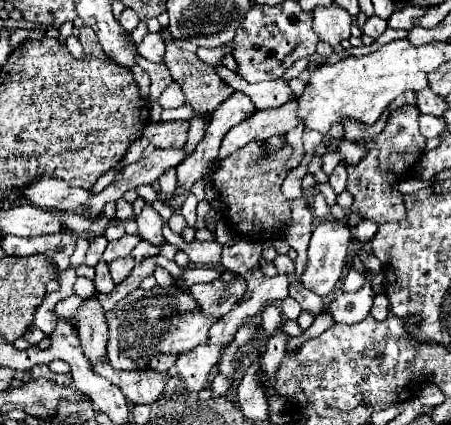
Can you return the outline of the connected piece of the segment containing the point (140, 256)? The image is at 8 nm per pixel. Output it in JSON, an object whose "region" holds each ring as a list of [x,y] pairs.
{"region":[[[142,240],[139,243],[139,246],[137,245],[132,250],[132,255],[136,263],[142,263],[142,261],[144,261],[146,258],[149,258],[157,254],[160,254],[160,249],[158,249],[157,246],[154,246],[150,242],[145,240]]]}

